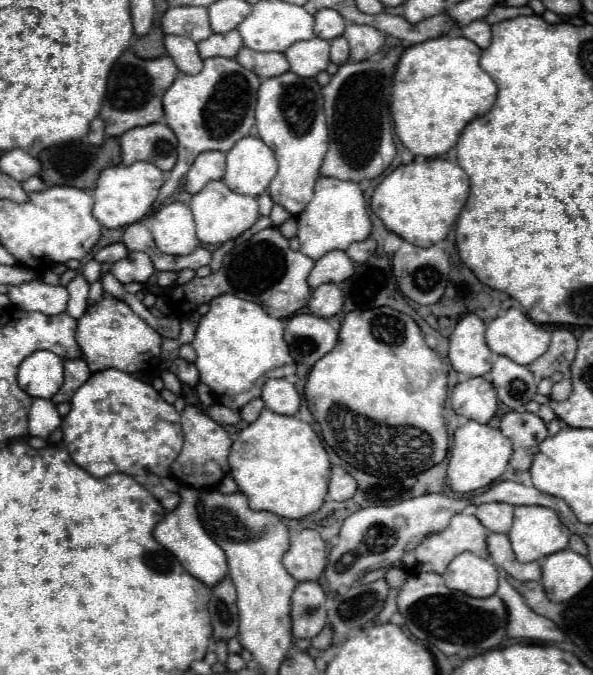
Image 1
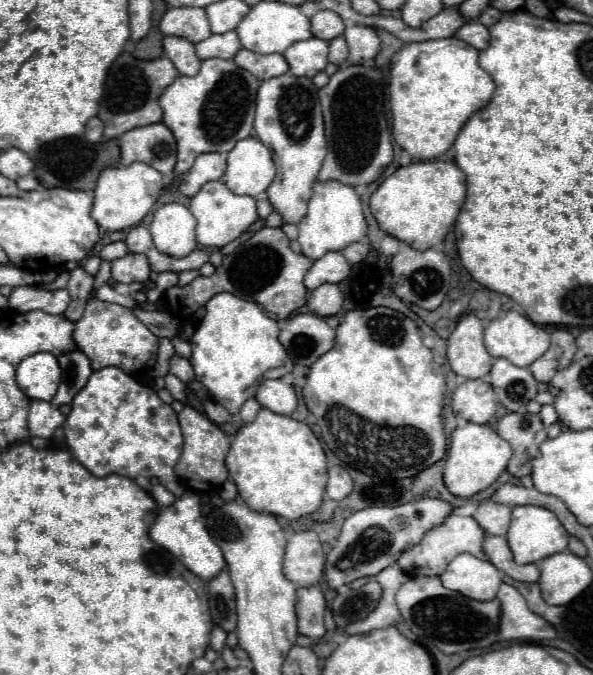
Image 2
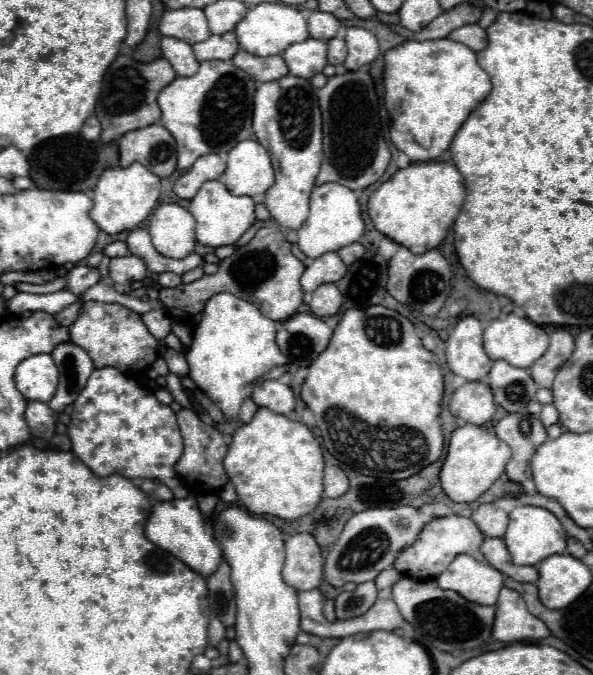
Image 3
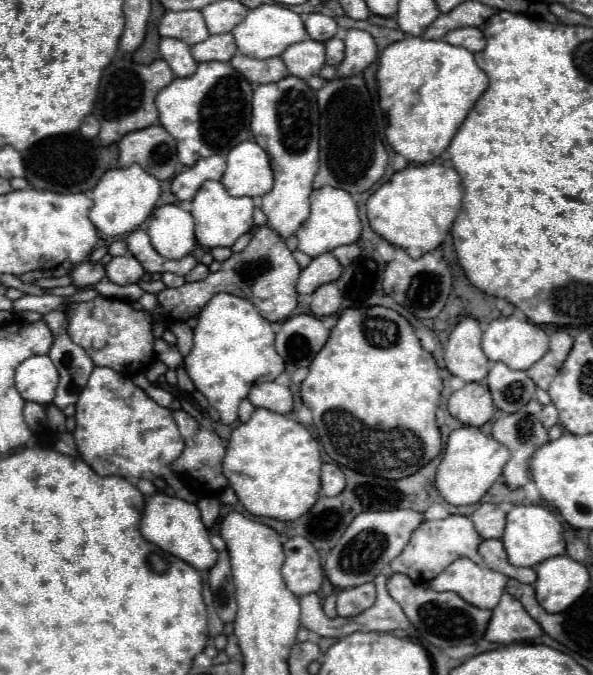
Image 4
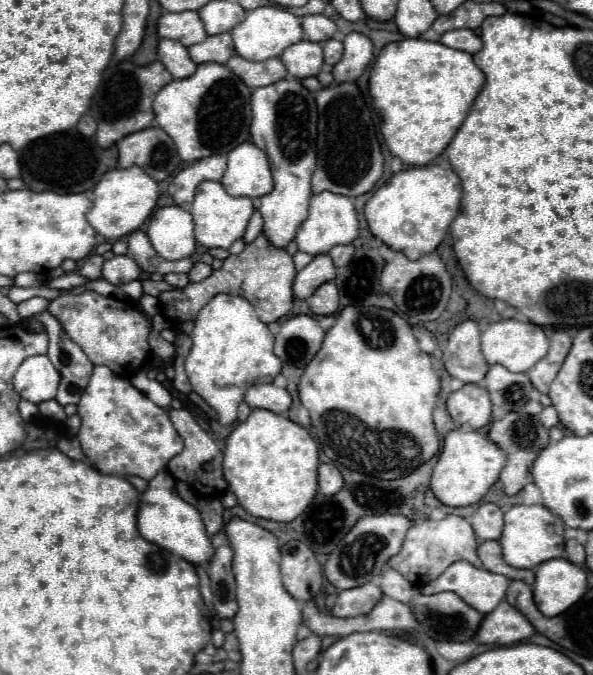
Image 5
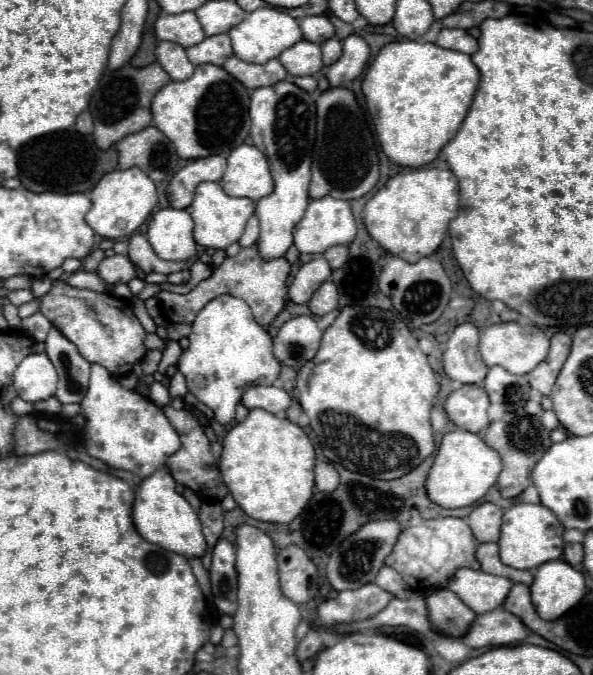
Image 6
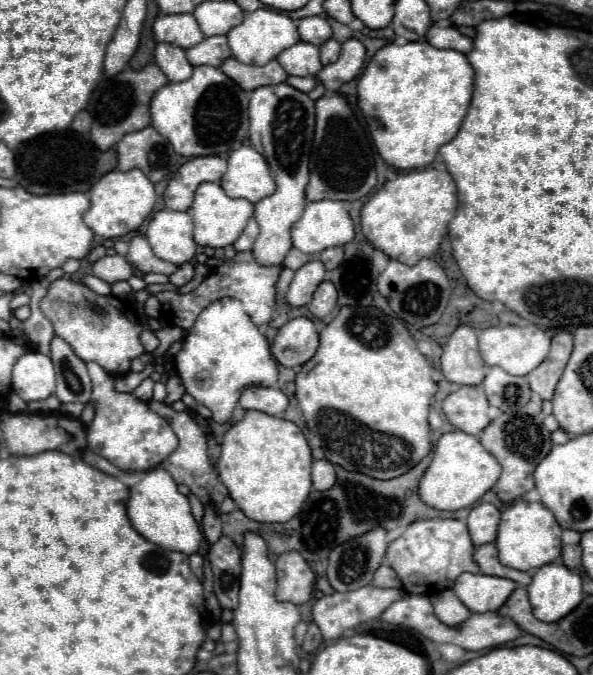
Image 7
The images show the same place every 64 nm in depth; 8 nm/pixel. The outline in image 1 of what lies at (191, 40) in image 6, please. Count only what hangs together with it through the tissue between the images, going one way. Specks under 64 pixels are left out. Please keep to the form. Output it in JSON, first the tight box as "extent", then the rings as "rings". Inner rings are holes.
{"extent":[162,6,212,42],"rings":[[[178,6],[162,16],[162,30],[166,34],[188,36],[194,42],[206,40],[212,34],[208,10],[204,6]]]}

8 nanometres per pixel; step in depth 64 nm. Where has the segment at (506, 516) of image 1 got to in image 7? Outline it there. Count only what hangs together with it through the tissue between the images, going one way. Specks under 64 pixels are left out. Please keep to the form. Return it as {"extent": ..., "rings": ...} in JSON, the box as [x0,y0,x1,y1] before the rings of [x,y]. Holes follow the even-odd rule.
{"extent":[468,504,500,546],"rings":[[[476,504],[468,514],[468,530],[472,536],[474,546],[482,546],[496,540],[498,524],[500,524],[500,510],[494,504]]]}

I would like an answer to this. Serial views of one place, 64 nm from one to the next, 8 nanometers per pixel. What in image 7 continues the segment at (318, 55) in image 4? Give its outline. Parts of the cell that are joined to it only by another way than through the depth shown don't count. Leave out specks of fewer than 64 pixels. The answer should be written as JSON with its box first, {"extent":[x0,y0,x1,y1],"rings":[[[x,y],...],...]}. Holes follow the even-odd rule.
{"extent":[278,42,322,76],"rings":[[[298,42],[286,48],[278,56],[278,62],[290,76],[316,76],[322,68],[318,48],[308,42]]]}

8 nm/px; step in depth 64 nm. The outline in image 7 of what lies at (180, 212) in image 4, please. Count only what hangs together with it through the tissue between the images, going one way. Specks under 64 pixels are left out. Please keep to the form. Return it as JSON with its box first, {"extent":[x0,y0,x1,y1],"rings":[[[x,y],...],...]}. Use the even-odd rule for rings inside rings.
{"extent":[146,206,196,264],"rings":[[[192,206],[185,212],[160,210],[148,222],[146,238],[154,254],[172,264],[190,262],[196,254]]]}

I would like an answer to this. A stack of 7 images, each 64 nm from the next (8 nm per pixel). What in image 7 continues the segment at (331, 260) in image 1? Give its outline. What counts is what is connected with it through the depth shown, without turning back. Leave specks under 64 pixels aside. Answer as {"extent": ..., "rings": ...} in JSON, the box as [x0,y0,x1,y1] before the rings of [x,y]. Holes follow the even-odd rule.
{"extent":[286,260,326,306],"rings":[[[320,260],[306,262],[300,270],[296,270],[296,276],[286,294],[288,304],[292,304],[292,306],[308,304],[308,300],[312,300],[314,290],[320,286],[320,282],[324,278],[326,278],[326,268]]]}

